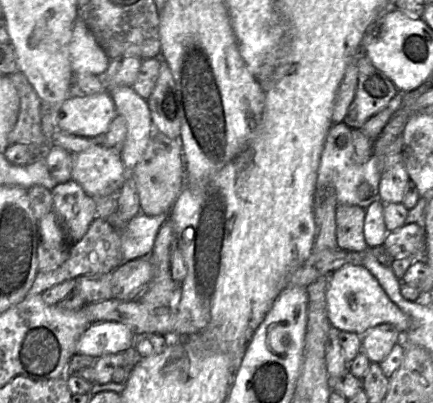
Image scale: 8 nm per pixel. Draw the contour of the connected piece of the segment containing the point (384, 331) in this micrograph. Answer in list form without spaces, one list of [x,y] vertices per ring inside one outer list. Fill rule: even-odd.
[[[388,323],[380,324],[362,336],[361,351],[371,363],[380,363],[401,339],[402,334],[395,326]]]

